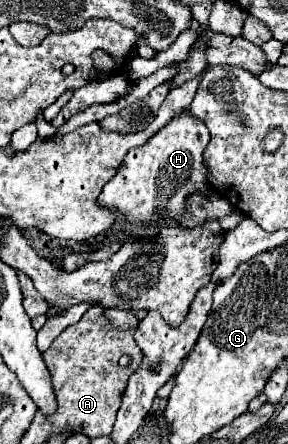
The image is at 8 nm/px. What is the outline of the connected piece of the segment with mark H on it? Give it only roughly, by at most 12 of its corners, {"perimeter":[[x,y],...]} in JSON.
{"perimeter":[[175,115],[99,203],[135,223],[185,211],[191,193],[209,193],[205,123]]}

